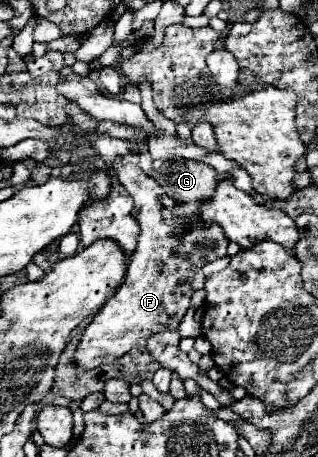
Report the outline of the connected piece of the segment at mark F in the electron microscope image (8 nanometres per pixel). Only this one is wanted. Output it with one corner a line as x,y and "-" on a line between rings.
70,103
64,109
68,123
72,125
72,131
84,135
88,143
96,149
98,157
106,163
106,167
114,169
118,181
132,195
134,205
140,211
138,213
140,239
132,255
132,261
128,265
126,281
114,293
114,297
108,299
104,307
94,315
84,335
80,337
80,343
74,353
74,363
78,367
96,369
104,363
112,363
114,359
122,357
124,353
144,343
154,333
178,329
182,317
190,307
190,297
194,293
190,287
194,273
198,273
206,263
224,257
228,241
220,225
212,225
212,227
198,225
198,229
190,229
190,233
186,233
186,237
178,241
178,237
172,235
174,201
170,201
170,197
166,197
166,193
160,191
160,185
154,179
150,179
146,173
142,173
138,163
132,159
132,155
138,153
138,145
96,133
98,121
90,117
84,109
80,109
80,105
76,103

